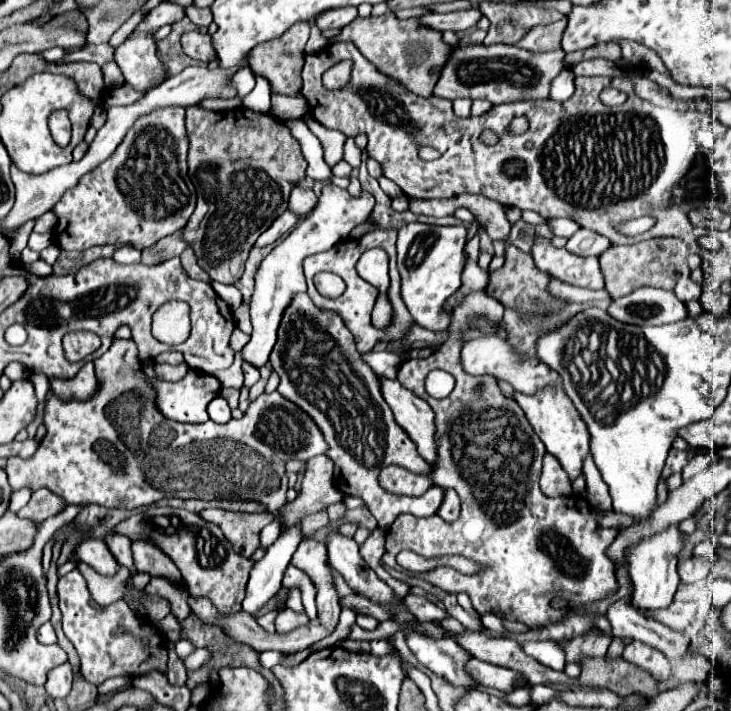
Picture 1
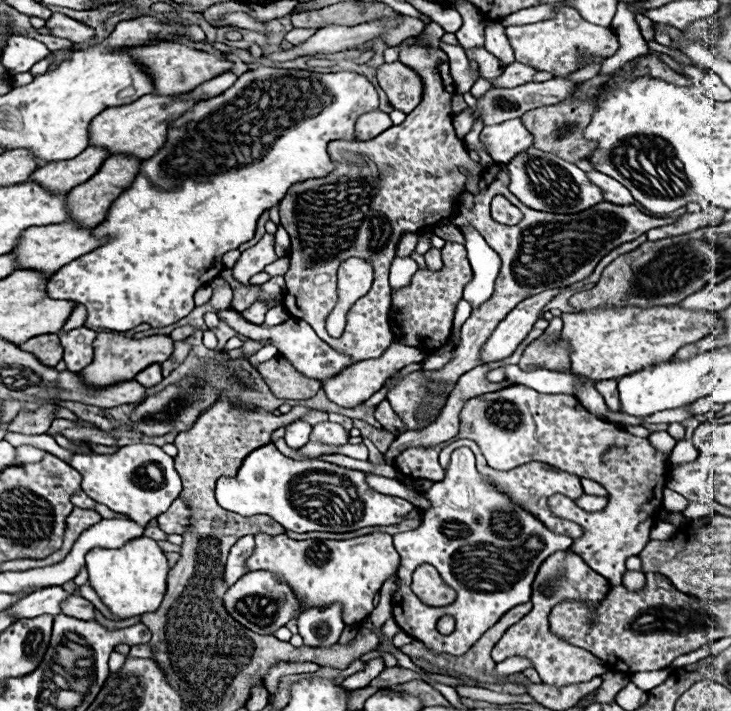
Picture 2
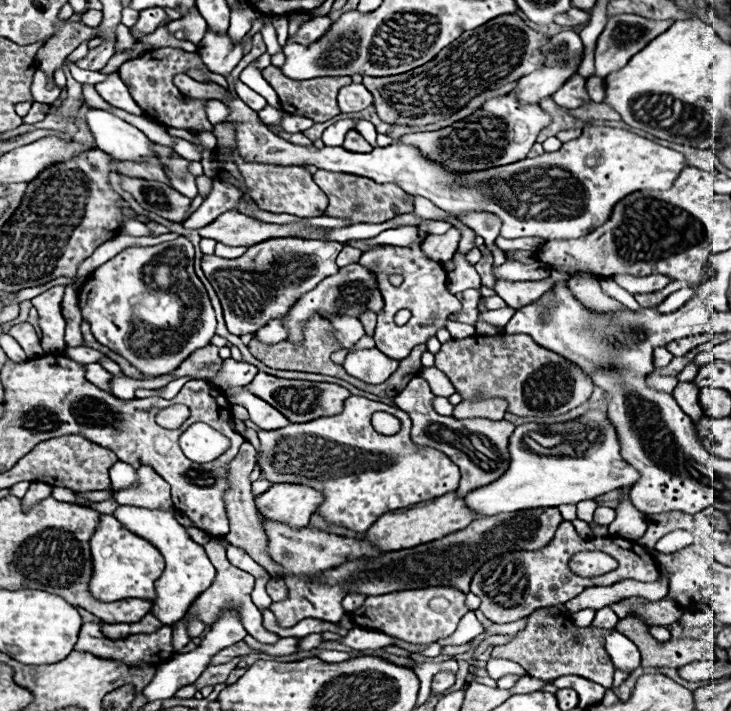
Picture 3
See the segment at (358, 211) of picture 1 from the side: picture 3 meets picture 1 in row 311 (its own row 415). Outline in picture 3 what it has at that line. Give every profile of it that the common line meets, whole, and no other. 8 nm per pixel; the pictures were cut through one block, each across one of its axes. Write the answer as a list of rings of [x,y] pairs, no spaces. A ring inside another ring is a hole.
[[[232,390],[232,402],[234,404],[240,404],[244,406],[248,412],[250,412],[250,420],[262,428],[262,430],[278,430],[278,428],[284,428],[290,424],[290,420],[280,414],[276,408],[268,406],[268,402],[256,398],[254,394],[248,394],[248,392],[238,392],[238,390]]]

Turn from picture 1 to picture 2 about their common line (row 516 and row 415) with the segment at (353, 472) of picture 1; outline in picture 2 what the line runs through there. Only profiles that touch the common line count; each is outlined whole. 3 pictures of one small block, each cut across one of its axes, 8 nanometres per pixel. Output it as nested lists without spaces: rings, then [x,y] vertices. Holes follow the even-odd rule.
[[[384,400],[376,406],[376,420],[382,424],[382,428],[384,430],[388,430],[388,432],[392,432],[392,434],[402,434],[406,428],[404,428],[404,422],[396,416],[396,412],[390,408],[390,404],[388,400]]]

